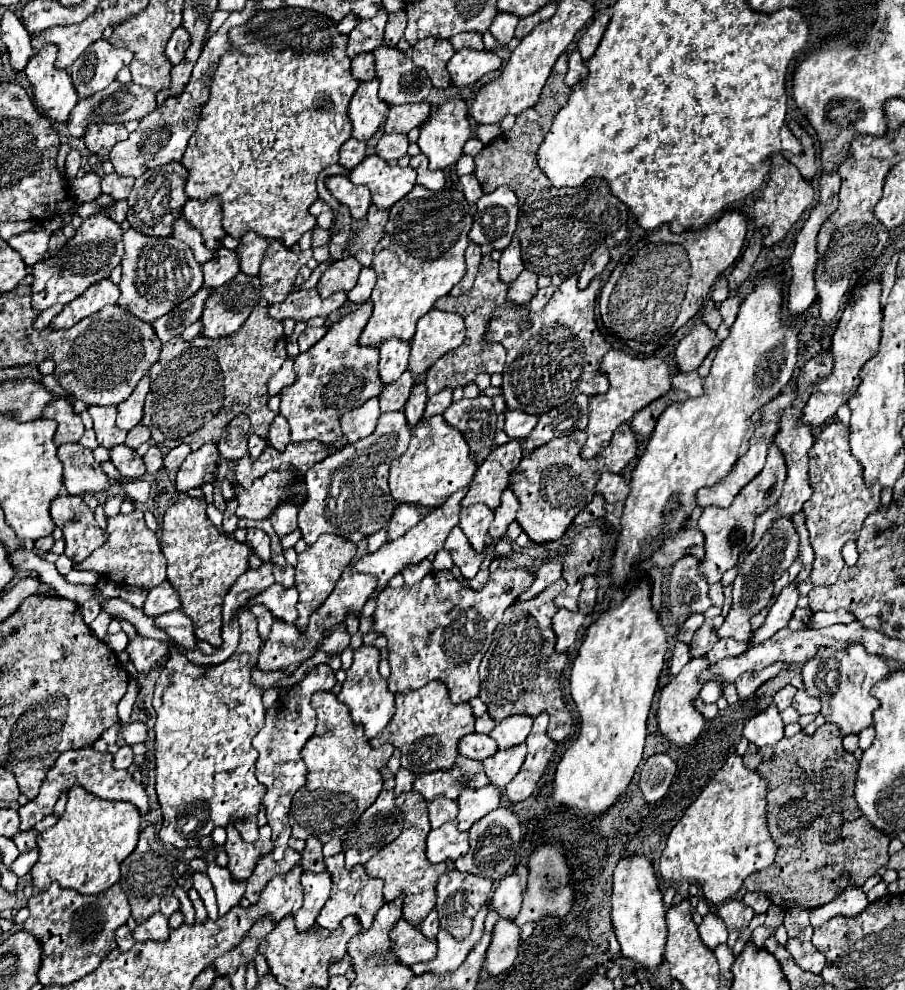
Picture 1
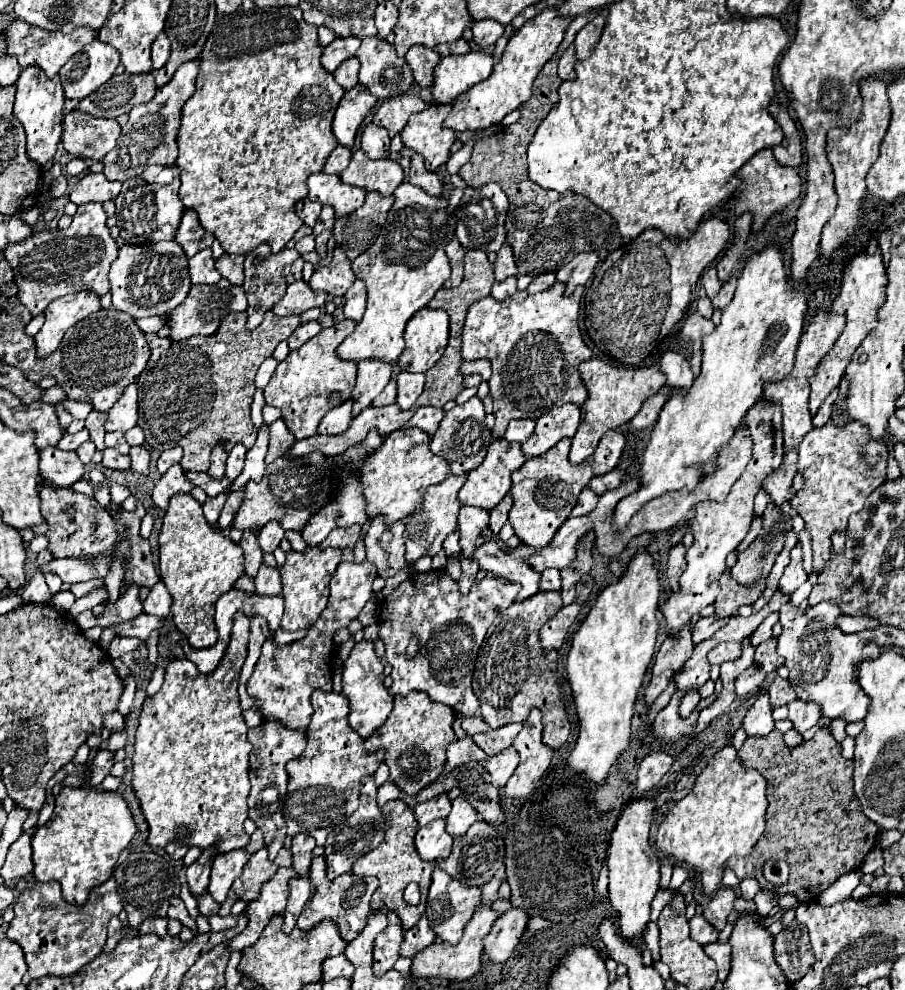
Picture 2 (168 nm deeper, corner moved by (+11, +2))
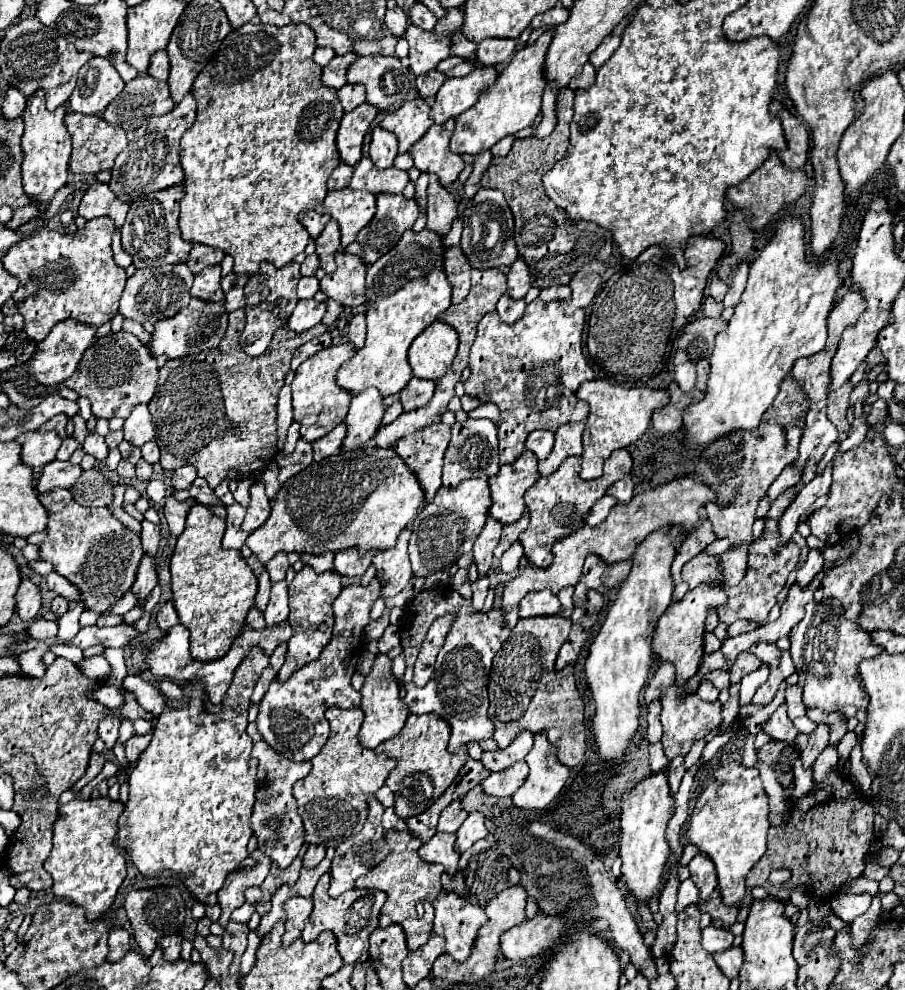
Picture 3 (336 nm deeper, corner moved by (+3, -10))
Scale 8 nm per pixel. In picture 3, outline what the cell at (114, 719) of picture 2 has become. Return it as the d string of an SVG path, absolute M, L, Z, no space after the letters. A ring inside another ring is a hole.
M107 717L99 723L99 737L105 741L107 749L113 749L117 737L119 737L119 727L121 727L121 719L117 717Z

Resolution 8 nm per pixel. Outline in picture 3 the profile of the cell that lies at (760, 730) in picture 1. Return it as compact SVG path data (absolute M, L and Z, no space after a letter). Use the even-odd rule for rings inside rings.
M779 705L777 711L769 717L769 721L763 723L763 733L767 733L771 739L775 741L787 741L787 743L793 743L795 735L797 735L797 729L793 727L791 719L787 717L787 705Z

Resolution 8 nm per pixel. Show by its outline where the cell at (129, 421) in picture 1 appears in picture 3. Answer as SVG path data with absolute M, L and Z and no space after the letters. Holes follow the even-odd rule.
M145 403L137 405L131 411L131 415L125 419L123 431L125 431L125 441L137 447L153 439L153 421L151 421L151 415Z

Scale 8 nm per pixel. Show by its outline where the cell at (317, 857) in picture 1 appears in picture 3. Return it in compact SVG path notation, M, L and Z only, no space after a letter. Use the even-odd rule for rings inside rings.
M309 845L303 857L303 867L307 869L315 869L325 857L325 847L323 845Z

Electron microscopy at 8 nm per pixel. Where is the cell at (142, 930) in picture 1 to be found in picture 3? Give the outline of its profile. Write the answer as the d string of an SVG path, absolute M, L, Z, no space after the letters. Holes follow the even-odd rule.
M169 935L169 937L163 937L159 941L161 949L163 949L163 955L169 959L169 961L175 961L179 959L179 951L181 951L181 935Z

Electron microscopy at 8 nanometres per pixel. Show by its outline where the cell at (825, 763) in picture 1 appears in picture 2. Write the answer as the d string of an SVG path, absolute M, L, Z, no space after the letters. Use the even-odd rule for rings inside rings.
M827 727L819 729L811 741L805 741L795 749L789 749L783 743L783 733L777 729L767 737L747 737L743 747L739 749L739 759L743 761L745 767L757 769L767 779L767 799L769 799L767 813L765 813L767 825L765 825L763 837L759 837L755 849L747 857L739 861L731 859L727 863L739 879L745 875L751 875L759 881L761 889L775 891L777 895L793 893L801 903L807 903L817 899L841 875L861 867L863 857L873 849L877 841L879 827L861 813L859 801L853 791L853 761L847 761L841 757L841 745L831 737ZM769 859L785 859L789 863L791 875L785 885L773 885L763 877L761 867Z

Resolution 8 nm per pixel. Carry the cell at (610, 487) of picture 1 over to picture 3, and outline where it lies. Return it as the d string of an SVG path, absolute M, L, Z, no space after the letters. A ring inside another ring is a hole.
M625 477L617 483L613 483L609 489L607 489L607 495L615 497L619 503L629 503L631 497L633 497L633 481L631 477Z

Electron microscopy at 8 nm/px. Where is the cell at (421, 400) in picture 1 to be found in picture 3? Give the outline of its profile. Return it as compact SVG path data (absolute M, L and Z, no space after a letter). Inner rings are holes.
M413 377L407 387L401 391L401 403L405 411L413 411L419 407L425 407L435 391L435 383L427 381L427 379L417 379Z

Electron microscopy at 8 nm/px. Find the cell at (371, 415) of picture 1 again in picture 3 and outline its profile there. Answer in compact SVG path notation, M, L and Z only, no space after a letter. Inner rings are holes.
M337 425L331 433L327 433L325 437L321 437L319 441L313 443L313 457L315 461L321 461L329 455L337 455L341 451L341 445L343 445L343 439L347 435L347 425Z

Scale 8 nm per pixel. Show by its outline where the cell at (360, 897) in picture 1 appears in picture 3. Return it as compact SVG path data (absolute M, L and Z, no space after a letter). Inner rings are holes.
M325 873L315 891L313 891L313 913L311 917L307 919L307 925L303 929L303 941L309 943L309 941L315 941L317 935L325 929L331 929L335 933L335 939L337 939L337 945L339 945L339 953L343 957L345 963L355 963L363 953L367 953L369 949L369 935L371 931L377 927L377 921L379 921L379 911L383 907L383 903L387 901L385 893L383 891L377 891L377 889L351 889L347 893L343 893L341 897L337 899L331 899L327 895L327 887L329 887L329 873Z

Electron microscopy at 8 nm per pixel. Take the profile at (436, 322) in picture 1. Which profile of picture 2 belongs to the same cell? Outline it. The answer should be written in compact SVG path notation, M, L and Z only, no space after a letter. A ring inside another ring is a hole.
M429 307L417 311L405 327L405 351L401 353L397 365L409 373L425 373L441 359L447 347L447 337L449 337L449 317L445 311L433 311Z

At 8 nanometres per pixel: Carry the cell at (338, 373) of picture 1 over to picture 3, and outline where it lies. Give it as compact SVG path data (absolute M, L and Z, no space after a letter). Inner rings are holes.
M343 343L343 345L331 345L307 361L299 365L295 371L295 379L291 383L293 391L293 419L301 425L301 439L313 443L319 437L327 435L331 429L335 429L339 423L345 421L349 403L351 403L351 393L341 389L335 381L337 369L349 361L355 355L355 345L353 343Z

